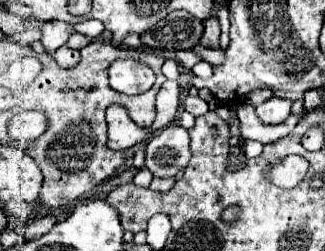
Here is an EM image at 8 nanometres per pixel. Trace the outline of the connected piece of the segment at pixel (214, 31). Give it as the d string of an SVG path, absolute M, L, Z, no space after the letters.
M217 17L205 19L205 33L203 33L203 37L201 37L201 45L219 49L219 35L221 35L219 19L217 19Z

